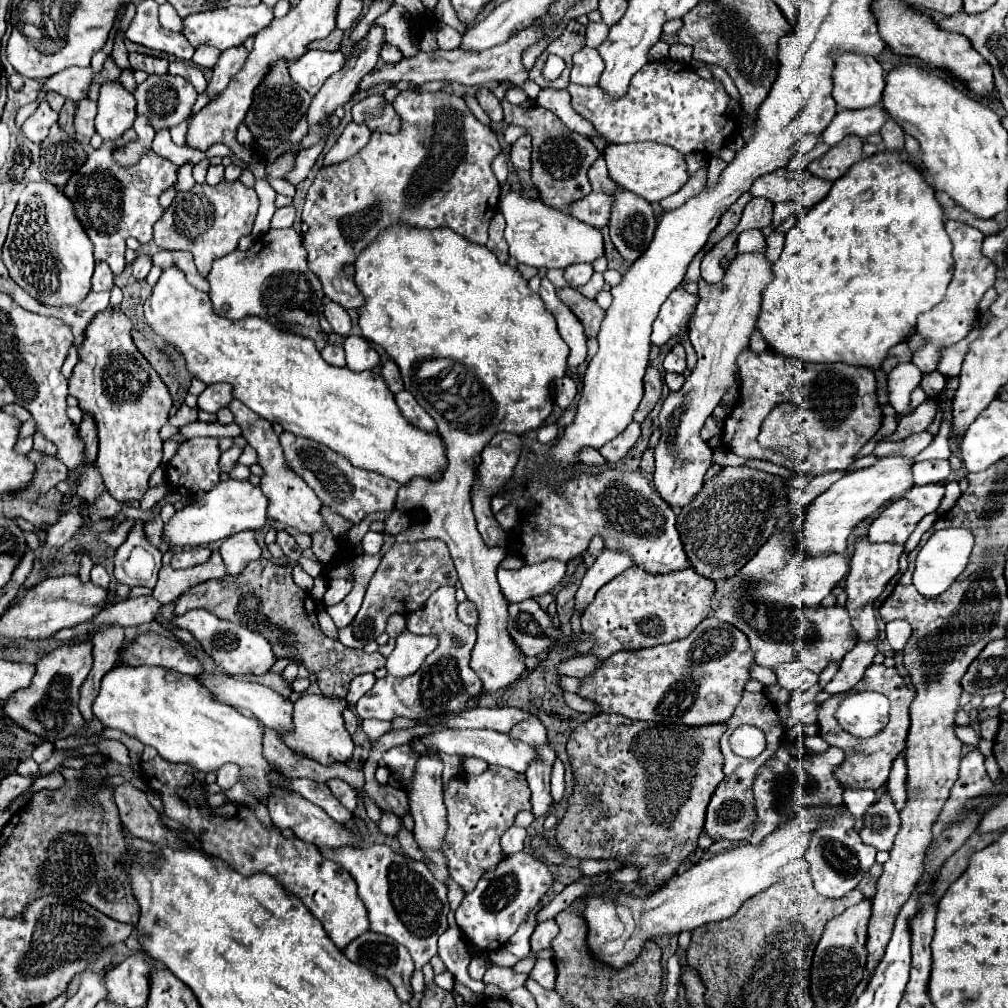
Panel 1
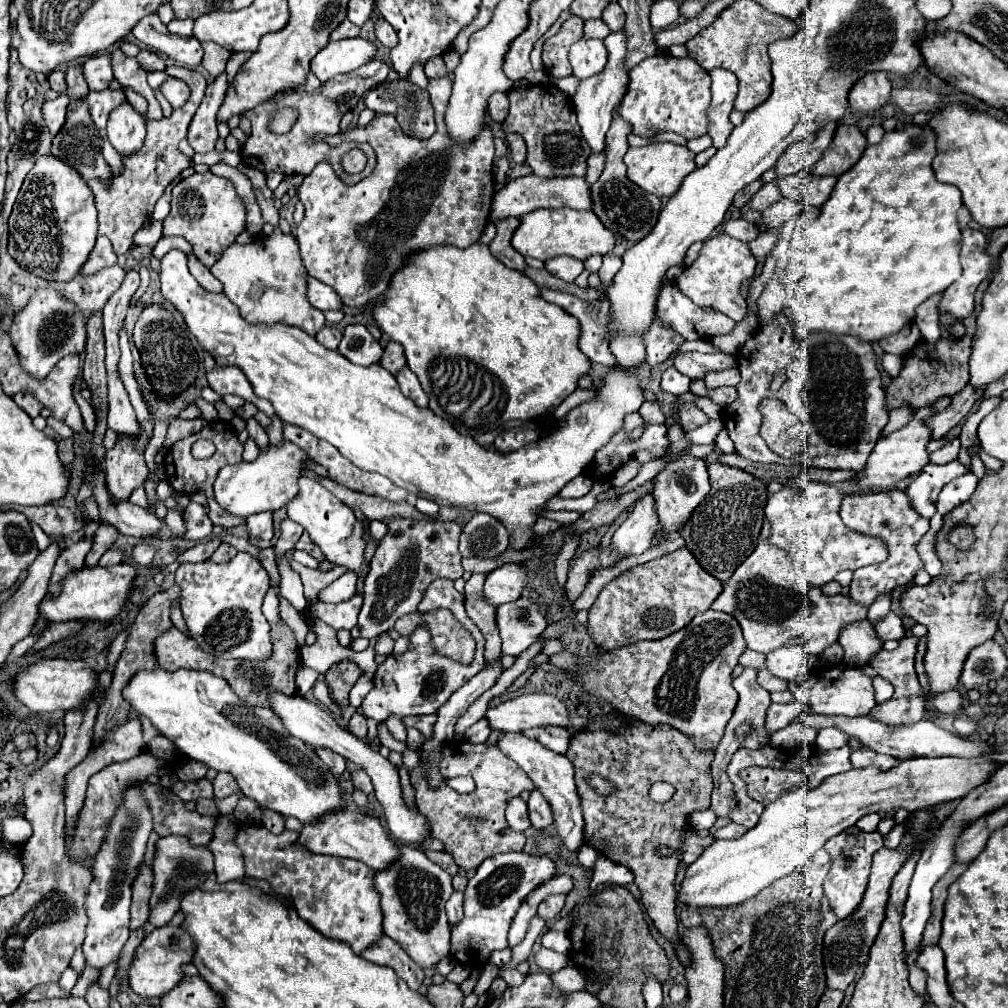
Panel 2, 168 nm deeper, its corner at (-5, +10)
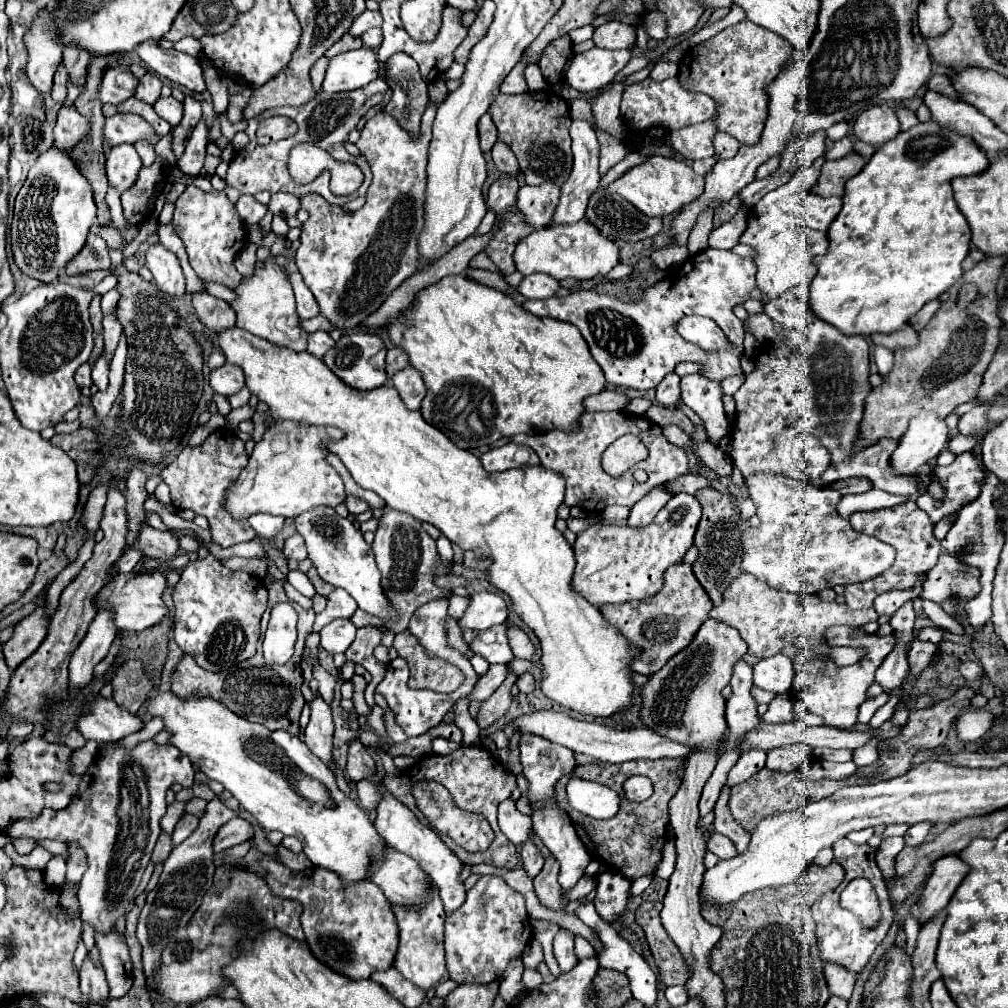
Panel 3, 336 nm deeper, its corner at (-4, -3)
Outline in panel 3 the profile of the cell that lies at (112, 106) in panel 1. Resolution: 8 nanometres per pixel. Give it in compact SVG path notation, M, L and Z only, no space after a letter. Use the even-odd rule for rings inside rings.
M121 144L111 148L111 152L107 154L107 178L109 184L119 192L125 192L135 184L139 170L141 158L133 146Z

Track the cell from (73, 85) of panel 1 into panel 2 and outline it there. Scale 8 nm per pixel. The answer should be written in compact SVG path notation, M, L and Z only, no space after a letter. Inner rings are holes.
M108 55L88 57L80 67L82 67L84 79L86 79L90 91L102 91L102 89L106 89L106 87L110 85L110 81L114 79L112 65L110 65L110 57L108 57Z

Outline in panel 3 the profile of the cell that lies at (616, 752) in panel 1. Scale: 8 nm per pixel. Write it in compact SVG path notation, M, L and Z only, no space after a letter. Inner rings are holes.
M641 760L641 762L625 762L625 764L605 764L605 762L599 762L599 764L589 764L589 766L577 766L573 774L567 774L565 778L561 778L555 786L555 792L557 792L557 802L559 806L569 814L575 830L577 830L577 836L581 838L581 842L585 844L587 852L597 860L601 862L603 866L607 866L607 870L611 872L619 872L623 874L625 878L629 880L635 880L639 876L653 876L655 872L655 866L659 864L661 860L661 850L663 850L663 844L667 840L667 834L665 834L665 826L669 824L669 800L675 796L677 788L681 782L677 782L677 778L673 778L671 774L671 768L675 766L681 766L685 760L657 760L657 762L649 762L649 760ZM575 776L575 778L583 778L583 780L593 780L593 782L599 782L603 786L609 786L611 790L615 790L621 798L619 802L619 812L609 818L609 820L595 820L595 818L589 818L577 810L573 810L567 802L567 794L565 794L565 786L569 782L569 778ZM631 776L647 776L651 782L653 782L653 796L647 798L645 802L629 802L625 798L625 792L623 792L623 782Z

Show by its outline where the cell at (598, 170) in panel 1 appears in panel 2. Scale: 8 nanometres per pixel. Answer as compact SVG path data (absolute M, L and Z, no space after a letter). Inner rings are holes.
M592 153L588 159L588 173L586 173L586 181L594 183L600 179L602 169L604 169L604 153Z

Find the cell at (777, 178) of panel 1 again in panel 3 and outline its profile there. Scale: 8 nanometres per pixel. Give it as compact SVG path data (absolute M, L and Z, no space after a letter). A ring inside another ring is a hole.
M811 192L795 194L795 196L791 196L783 204L783 210L787 214L801 216L803 222L809 228L821 230L821 232L827 232L829 230L829 226L833 224L833 220L841 212L841 208L843 208L843 200L841 198L837 198L837 196L821 198L821 196L811 194Z

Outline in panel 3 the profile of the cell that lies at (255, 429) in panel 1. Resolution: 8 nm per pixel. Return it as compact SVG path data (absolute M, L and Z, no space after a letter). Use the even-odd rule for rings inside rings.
M319 506L315 510L309 510L301 516L297 516L295 518L295 528L305 538L309 558L313 560L319 576L327 584L347 590L349 596L357 602L357 606L363 612L367 612L371 616L377 616L381 620L397 620L395 608L391 606L389 598L383 594L381 574L377 570L373 550L363 540L363 534L353 526L353 522L339 516L333 508L327 508L327 506L321 508Z

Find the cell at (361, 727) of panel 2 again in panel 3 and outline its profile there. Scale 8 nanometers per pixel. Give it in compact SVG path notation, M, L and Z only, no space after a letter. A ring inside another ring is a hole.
M355 740L349 746L349 758L347 758L347 776L351 782L361 782L375 774L375 760L369 756L367 748Z

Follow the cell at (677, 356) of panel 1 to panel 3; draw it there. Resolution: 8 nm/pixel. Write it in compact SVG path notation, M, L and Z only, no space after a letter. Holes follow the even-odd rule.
M701 374L681 378L681 400L703 420L707 440L715 446L729 432L721 398L723 392L719 382L709 382L707 378L701 378Z

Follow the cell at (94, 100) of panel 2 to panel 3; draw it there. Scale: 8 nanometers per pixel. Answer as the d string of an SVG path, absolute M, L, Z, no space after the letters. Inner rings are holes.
M115 114L115 116L107 118L103 134L105 134L105 142L109 146L135 144L139 140L157 144L157 140L159 140L159 134L137 114Z

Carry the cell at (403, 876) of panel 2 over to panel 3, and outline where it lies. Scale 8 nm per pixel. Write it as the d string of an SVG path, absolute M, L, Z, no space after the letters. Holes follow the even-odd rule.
M433 886L433 898L429 900L429 906L425 908L425 912L405 910L399 906L393 906L393 912L399 924L399 950L393 966L403 974L403 978L413 982L421 990L435 988L441 980L443 982L449 980L449 972L445 968L445 950L443 950L445 910L443 910L441 898L437 896L437 888Z

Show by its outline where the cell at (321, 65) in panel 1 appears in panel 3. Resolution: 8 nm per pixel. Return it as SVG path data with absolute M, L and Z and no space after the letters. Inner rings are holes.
M357 48L337 54L329 60L329 68L323 80L323 92L347 92L367 86L379 78L379 60L371 48Z

